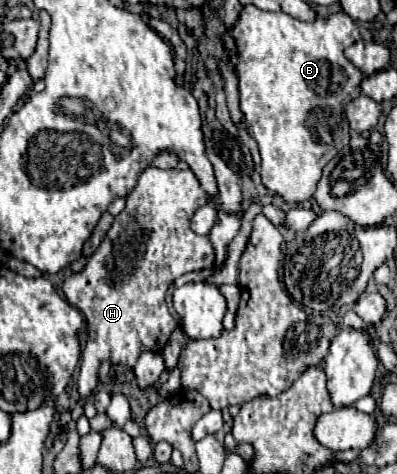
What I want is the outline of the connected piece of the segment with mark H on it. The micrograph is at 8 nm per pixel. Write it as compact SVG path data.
M148 167L140 177L132 193L126 195L126 207L124 211L114 217L112 227L104 235L100 247L88 257L86 267L80 273L70 275L62 291L72 307L76 307L88 325L88 339L82 351L82 363L80 363L80 375L78 375L78 391L82 399L88 399L92 391L98 385L98 365L102 359L108 359L110 363L130 367L136 363L138 355L142 351L160 353L170 339L172 331L178 327L176 319L170 315L166 305L166 291L168 285L174 283L180 275L212 267L214 255L212 245L206 237L196 235L190 229L190 219L196 213L196 209L204 207L208 203L208 193L202 189L194 173L178 171L178 169L156 169Z

